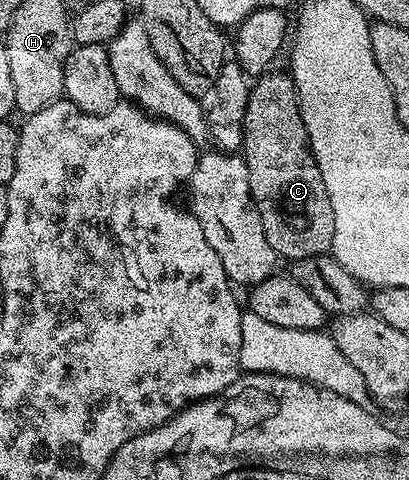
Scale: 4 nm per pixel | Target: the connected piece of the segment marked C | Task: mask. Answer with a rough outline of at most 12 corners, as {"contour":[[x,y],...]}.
{"contour":[[294,77],[253,81],[241,130],[268,246],[324,256],[332,202]]}

